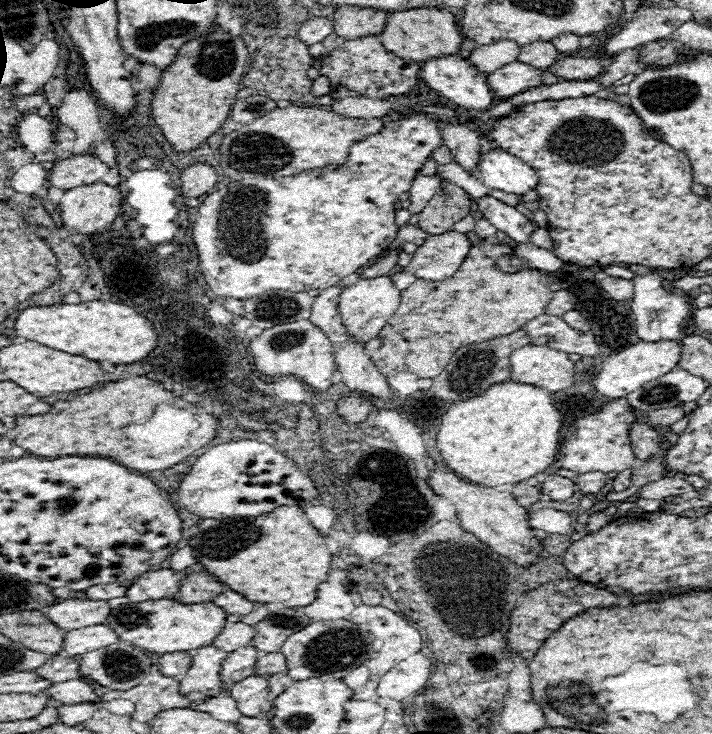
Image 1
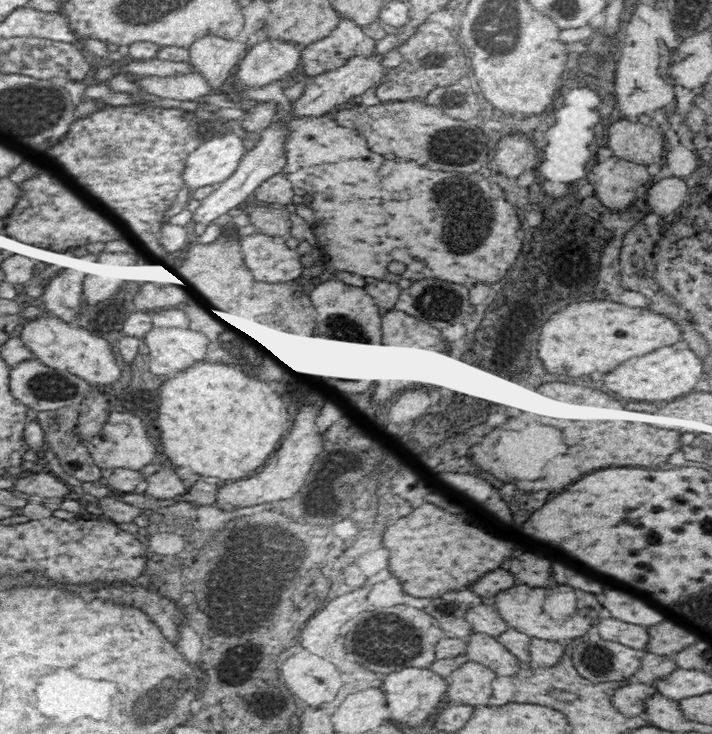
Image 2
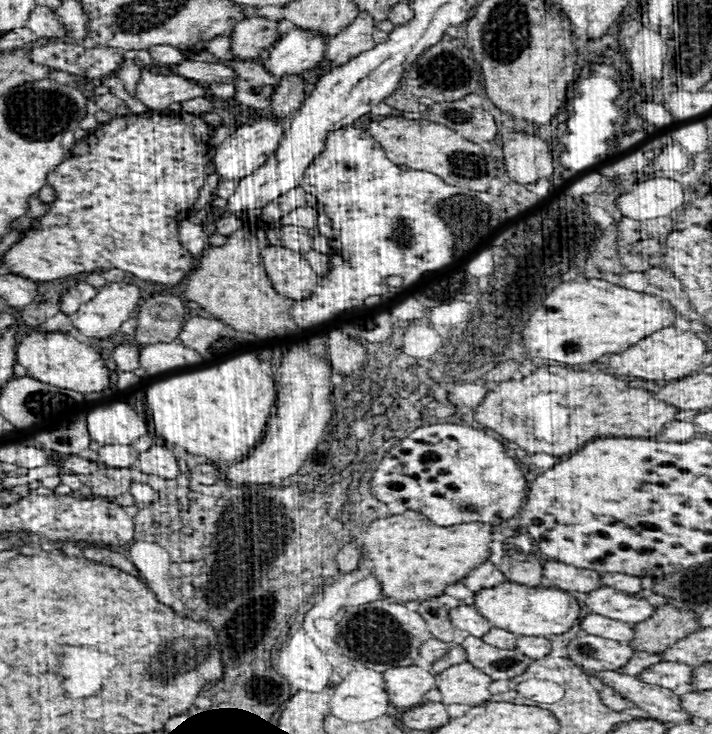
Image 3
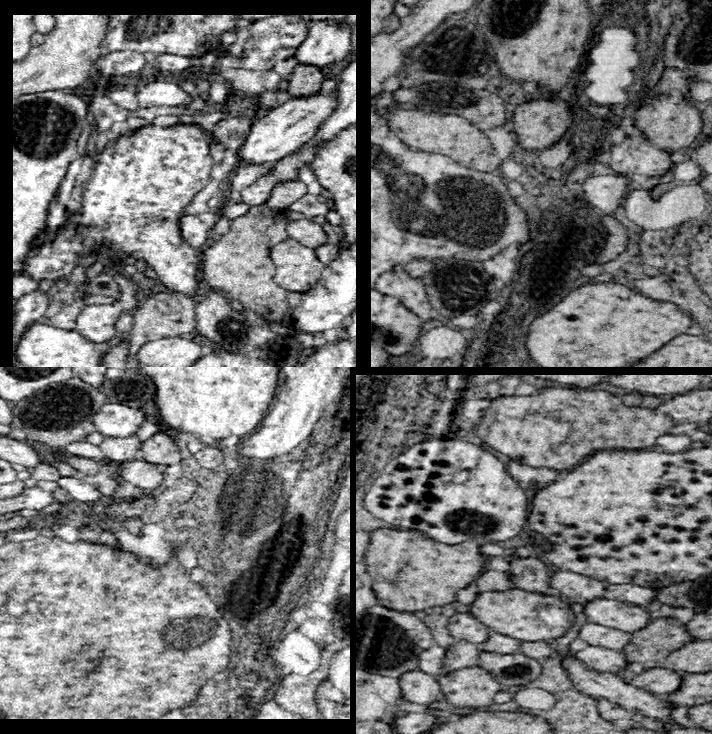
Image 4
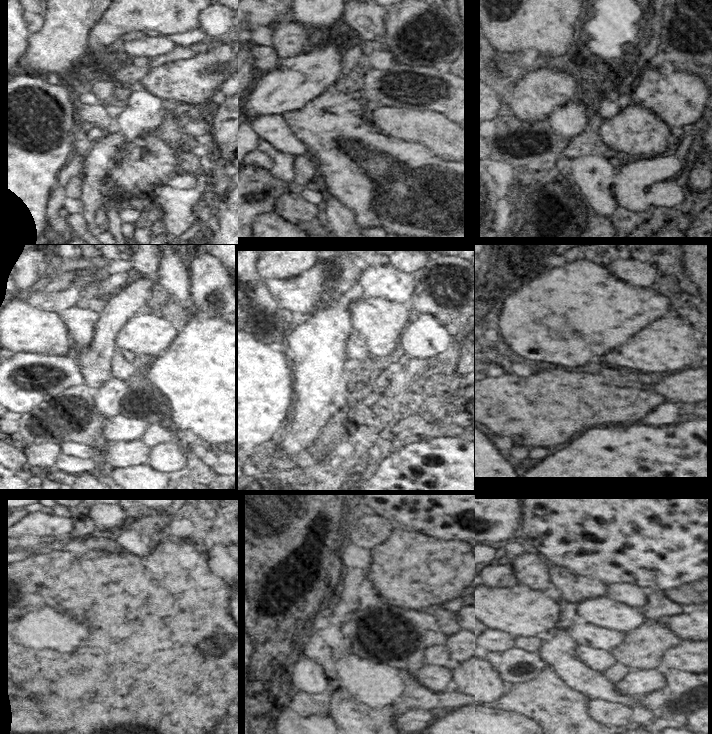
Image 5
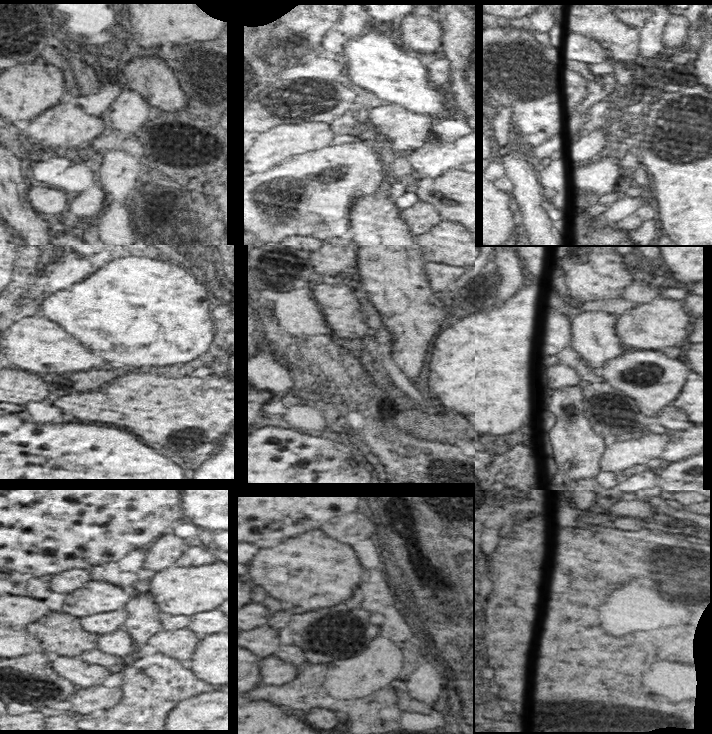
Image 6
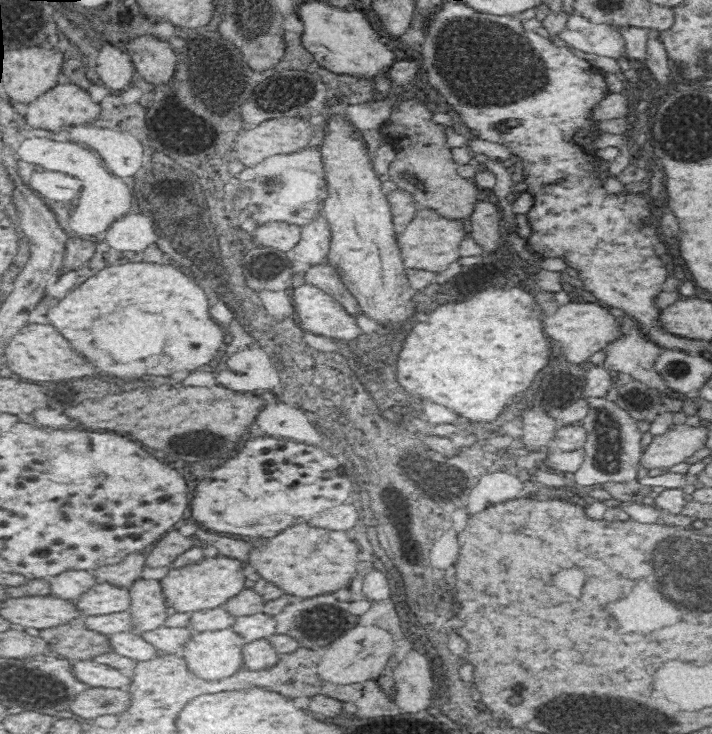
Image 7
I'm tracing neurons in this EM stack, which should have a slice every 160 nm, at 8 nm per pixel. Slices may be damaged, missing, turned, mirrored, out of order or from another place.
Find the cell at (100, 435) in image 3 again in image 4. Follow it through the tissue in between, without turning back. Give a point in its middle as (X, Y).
(113, 421)

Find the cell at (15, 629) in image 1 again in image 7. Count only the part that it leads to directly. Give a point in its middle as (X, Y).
(73, 642)

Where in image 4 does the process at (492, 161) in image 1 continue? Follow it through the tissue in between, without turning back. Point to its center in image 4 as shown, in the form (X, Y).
(293, 125)

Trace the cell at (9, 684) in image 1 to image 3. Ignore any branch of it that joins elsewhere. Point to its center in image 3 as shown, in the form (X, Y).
(670, 675)

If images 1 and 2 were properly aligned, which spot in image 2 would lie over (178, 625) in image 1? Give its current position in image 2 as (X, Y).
(544, 617)

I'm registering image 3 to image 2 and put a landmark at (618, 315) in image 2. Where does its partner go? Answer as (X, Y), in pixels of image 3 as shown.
(621, 299)

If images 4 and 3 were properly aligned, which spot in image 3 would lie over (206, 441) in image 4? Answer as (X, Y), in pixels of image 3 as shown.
(209, 448)

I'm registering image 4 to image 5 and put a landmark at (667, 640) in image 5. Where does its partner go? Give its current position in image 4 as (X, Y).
(672, 639)

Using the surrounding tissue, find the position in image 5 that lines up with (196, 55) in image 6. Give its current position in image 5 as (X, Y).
(514, 43)

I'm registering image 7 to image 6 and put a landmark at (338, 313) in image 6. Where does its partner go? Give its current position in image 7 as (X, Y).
(322, 319)

